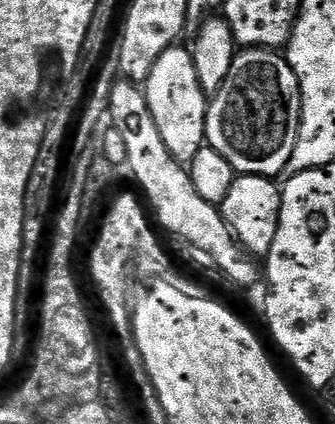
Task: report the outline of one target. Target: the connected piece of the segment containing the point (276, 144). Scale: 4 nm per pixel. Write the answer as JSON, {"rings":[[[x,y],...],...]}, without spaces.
{"rings":[[[243,47],[234,57],[224,86],[209,97],[206,144],[228,158],[235,173],[278,178],[296,150],[301,117],[302,91],[293,63],[269,48]]]}

